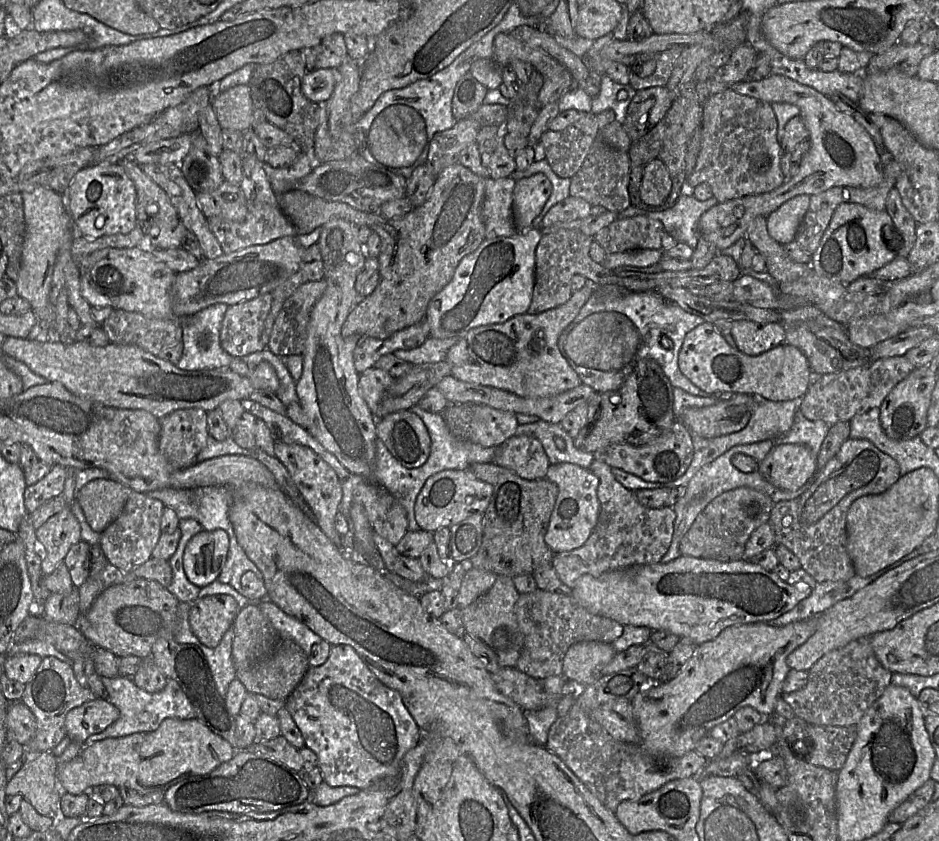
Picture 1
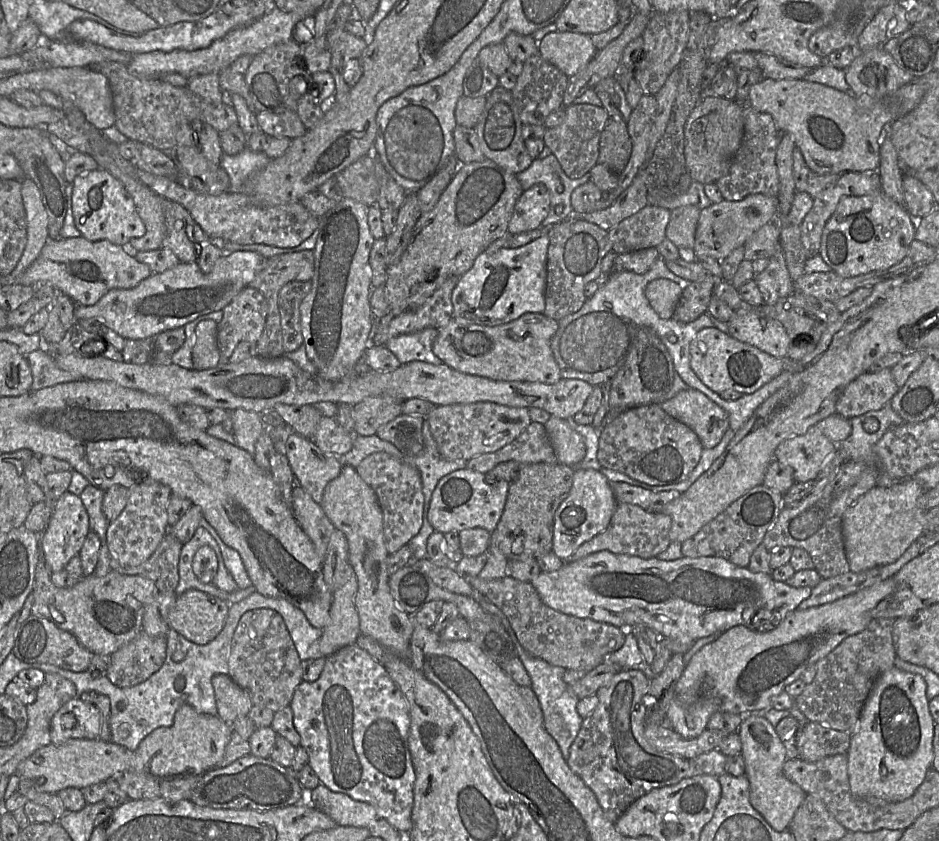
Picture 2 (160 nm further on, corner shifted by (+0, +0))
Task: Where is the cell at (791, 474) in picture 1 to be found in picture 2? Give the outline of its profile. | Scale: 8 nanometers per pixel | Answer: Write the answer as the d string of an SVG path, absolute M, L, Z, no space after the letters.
M816 425L806 433L782 441L774 451L777 460L791 473L795 482L815 479L838 445L829 440Z

